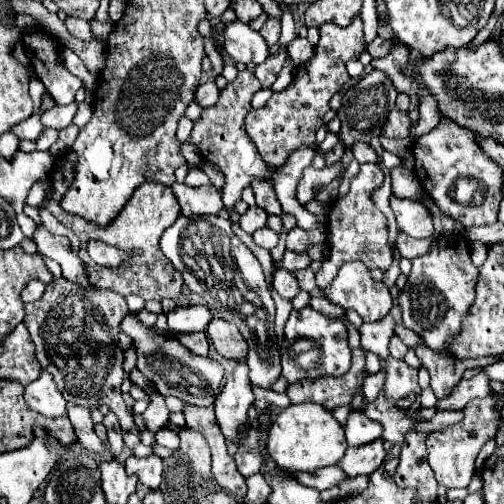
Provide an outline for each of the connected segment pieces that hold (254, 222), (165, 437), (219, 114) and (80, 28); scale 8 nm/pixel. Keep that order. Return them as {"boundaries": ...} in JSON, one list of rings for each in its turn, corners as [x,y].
{"boundaries":[[[[249,207],[241,215],[241,229],[247,233],[255,233],[257,229],[265,227],[265,223],[267,223],[267,213],[261,207]]],[[[163,427],[163,429],[159,429],[159,431],[155,433],[155,437],[157,437],[157,443],[159,443],[159,445],[169,447],[169,449],[173,449],[173,451],[179,449],[179,435],[177,435],[175,431]]],[[[249,69],[239,71],[237,79],[231,81],[229,87],[225,87],[219,93],[219,101],[213,107],[207,107],[205,113],[201,113],[201,117],[195,121],[195,127],[191,133],[191,143],[195,143],[195,147],[199,147],[203,161],[213,163],[217,169],[221,169],[225,173],[227,185],[225,185],[225,193],[223,193],[223,203],[227,209],[233,209],[233,205],[241,199],[243,189],[249,187],[253,179],[259,177],[259,179],[271,181],[273,175],[277,173],[277,169],[273,169],[271,165],[265,165],[265,161],[257,153],[257,147],[251,143],[251,139],[243,127],[243,119],[251,111],[251,99],[259,89],[261,89],[261,83],[253,71],[249,71]]],[[[67,17],[67,19],[65,19],[65,25],[67,25],[69,33],[71,33],[71,35],[75,35],[77,39],[83,39],[83,41],[93,39],[93,37],[91,37],[91,29],[89,29],[89,23],[87,23],[85,19]]]]}

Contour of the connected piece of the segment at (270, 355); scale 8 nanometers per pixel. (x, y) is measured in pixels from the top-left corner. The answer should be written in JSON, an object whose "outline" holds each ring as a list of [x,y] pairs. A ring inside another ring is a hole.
{"outline":[[[179,217],[175,221],[175,225],[171,225],[169,231],[165,231],[161,235],[161,241],[159,241],[161,251],[175,265],[175,269],[181,271],[185,285],[193,293],[197,293],[217,317],[231,321],[239,327],[241,335],[249,343],[247,365],[251,369],[251,373],[249,373],[251,383],[271,389],[271,383],[281,375],[281,365],[279,365],[281,357],[279,357],[279,351],[275,349],[275,333],[273,333],[275,303],[267,289],[265,275],[261,271],[261,263],[243,245],[243,241],[239,241],[239,237],[231,231],[229,221],[217,219],[217,223],[211,223],[211,225],[199,225],[195,221],[189,221],[187,217]],[[211,225],[215,229],[221,229],[223,233],[217,235],[211,229]],[[245,303],[253,305],[253,311],[251,311],[253,321],[243,321],[247,317],[243,313]]]}

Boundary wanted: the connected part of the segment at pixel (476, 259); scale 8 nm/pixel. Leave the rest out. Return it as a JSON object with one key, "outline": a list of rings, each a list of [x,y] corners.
{"outline":[[[473,241],[471,243],[471,259],[479,267],[487,259],[487,245],[481,241]]]}

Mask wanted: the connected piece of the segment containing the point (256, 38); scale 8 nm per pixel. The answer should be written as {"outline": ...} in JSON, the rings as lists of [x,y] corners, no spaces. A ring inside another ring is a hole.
{"outline":[[[233,21],[225,25],[225,31],[221,33],[221,43],[225,53],[235,63],[263,63],[271,53],[267,41],[263,41],[259,31],[253,31],[249,25],[241,21]]]}

